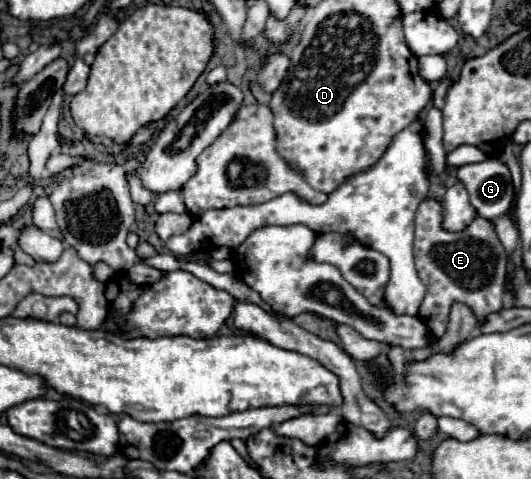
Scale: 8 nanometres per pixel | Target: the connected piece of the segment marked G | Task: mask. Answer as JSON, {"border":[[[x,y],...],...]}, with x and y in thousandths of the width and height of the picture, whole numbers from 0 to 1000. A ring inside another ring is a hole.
{"border":[[[927,330],[900,342],[878,342],[863,355],[863,372],[874,380],[885,426],[896,434],[900,451],[930,459],[960,438],[968,384],[957,347],[942,334]]]}

